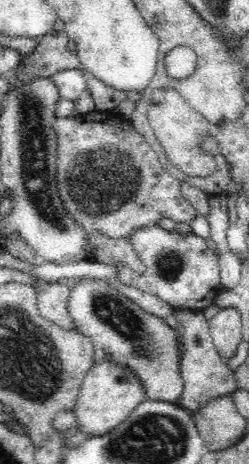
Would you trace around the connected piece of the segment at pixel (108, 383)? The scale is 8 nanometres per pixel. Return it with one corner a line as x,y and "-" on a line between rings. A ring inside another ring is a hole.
99,363
85,377
79,393
79,403
75,407
77,421
81,425
79,431
87,433
87,437
107,435
117,425
121,425
141,403
147,401
147,391
143,391
143,383
133,371
127,367
115,367
115,363

